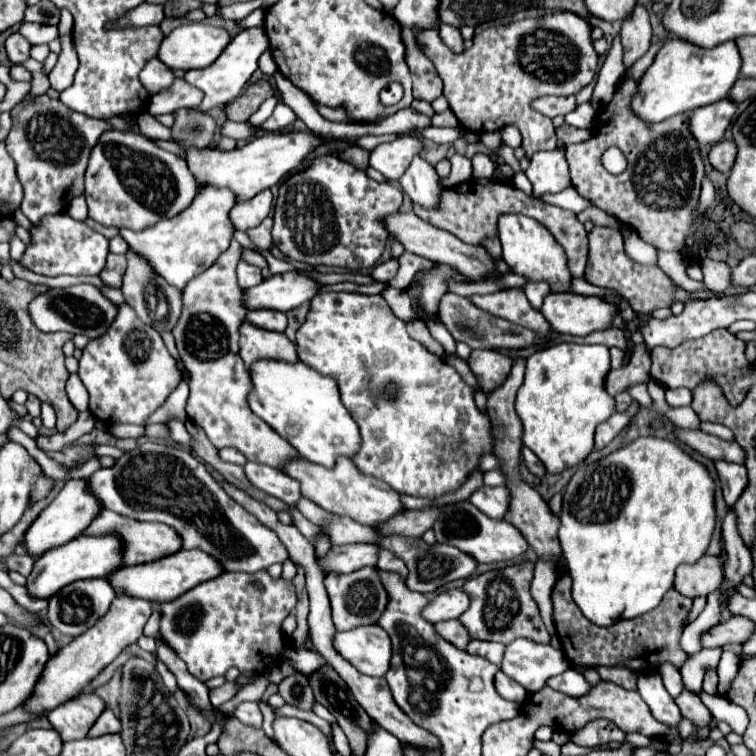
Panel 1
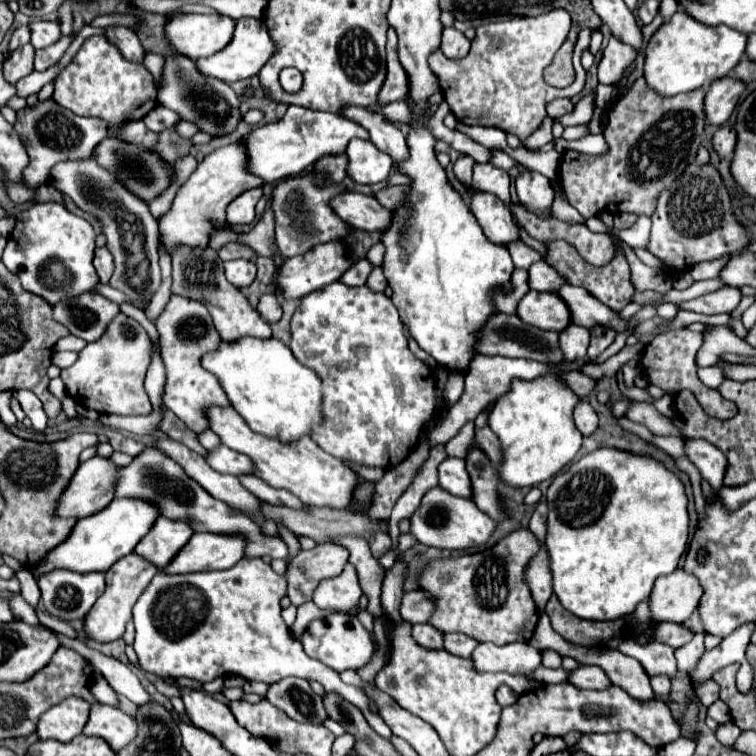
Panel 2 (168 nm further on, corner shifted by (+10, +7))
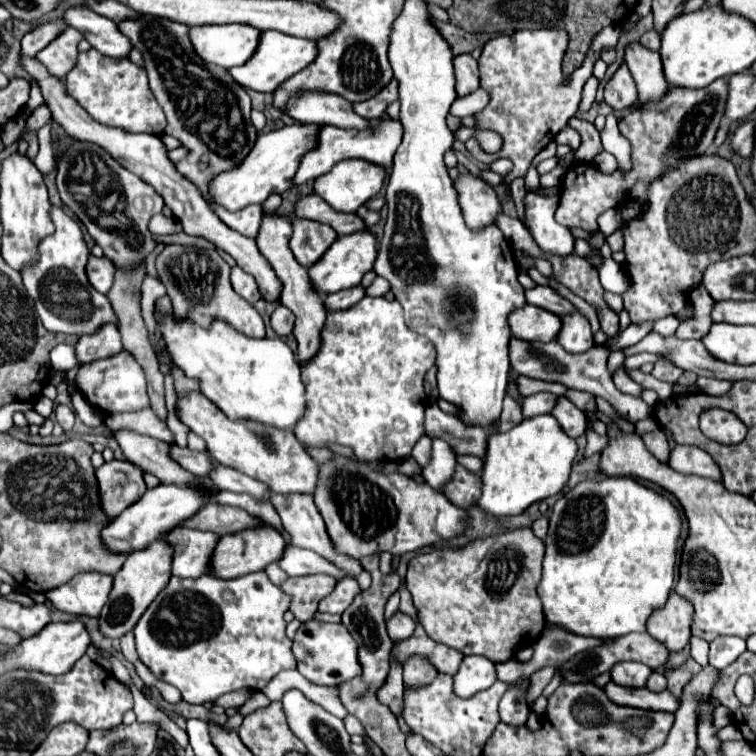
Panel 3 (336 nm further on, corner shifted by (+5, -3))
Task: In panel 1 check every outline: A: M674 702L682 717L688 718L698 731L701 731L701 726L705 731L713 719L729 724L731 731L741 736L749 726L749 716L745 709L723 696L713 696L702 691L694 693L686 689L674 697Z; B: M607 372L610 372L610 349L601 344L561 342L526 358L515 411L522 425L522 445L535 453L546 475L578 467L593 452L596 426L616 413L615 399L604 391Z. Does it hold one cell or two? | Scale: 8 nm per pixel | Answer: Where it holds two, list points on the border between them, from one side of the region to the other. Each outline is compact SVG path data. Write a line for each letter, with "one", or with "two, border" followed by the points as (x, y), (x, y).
A: two, border (697, 693), (705, 706), (713, 718)
B: one

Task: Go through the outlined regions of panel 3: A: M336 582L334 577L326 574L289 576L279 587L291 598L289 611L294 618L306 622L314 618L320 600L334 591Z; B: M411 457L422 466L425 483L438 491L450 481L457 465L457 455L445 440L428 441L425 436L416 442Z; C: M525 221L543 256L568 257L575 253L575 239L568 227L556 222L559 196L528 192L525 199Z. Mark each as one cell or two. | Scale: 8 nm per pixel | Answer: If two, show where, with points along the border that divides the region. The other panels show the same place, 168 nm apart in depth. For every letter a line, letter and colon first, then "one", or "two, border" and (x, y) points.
A: one
B: two, border (429, 441), (430, 455), (424, 467)
C: one

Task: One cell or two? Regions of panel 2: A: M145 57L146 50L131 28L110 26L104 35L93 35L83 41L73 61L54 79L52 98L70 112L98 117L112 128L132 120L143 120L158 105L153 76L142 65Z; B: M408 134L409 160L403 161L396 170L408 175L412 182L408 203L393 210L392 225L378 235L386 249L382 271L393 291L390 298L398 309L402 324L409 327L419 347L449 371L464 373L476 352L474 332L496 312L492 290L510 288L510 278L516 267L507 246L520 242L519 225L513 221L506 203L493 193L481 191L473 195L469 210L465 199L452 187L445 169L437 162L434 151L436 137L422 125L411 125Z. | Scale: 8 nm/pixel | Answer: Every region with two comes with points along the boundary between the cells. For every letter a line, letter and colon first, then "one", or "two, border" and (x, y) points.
A: two, border (104, 33), (129, 61), (141, 64)
B: two, border (471, 210), (482, 232), (496, 244), (506, 246)

